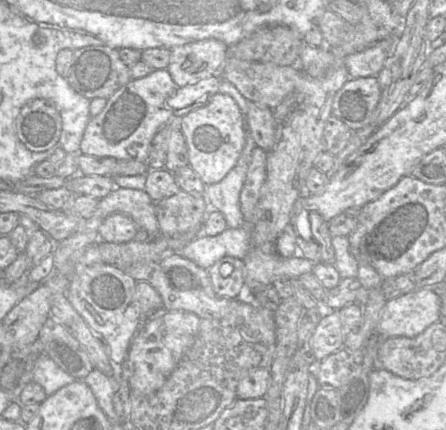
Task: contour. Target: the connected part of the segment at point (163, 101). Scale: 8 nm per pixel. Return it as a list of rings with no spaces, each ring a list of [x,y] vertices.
[[[167,69],[153,70],[145,77],[131,79],[107,100],[98,115],[91,117],[80,144],[81,153],[114,157],[118,161],[147,162],[149,145],[154,135],[173,119],[167,101],[176,88]]]

